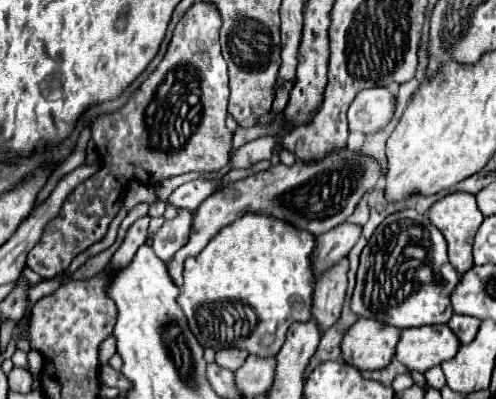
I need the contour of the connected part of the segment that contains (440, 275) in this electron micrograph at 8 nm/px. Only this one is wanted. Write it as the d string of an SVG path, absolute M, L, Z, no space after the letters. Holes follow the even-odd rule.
M403 209L385 217L363 249L351 311L399 329L447 323L453 317L449 297L457 283L459 275L447 259L441 231L415 209ZM425 231L429 231L429 245L423 239Z

